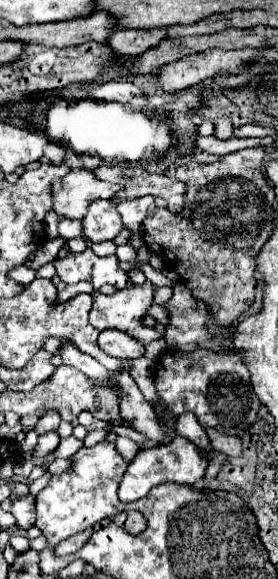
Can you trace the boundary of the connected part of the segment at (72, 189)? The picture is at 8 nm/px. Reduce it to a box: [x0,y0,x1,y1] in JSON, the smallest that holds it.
[54,169,120,219]

